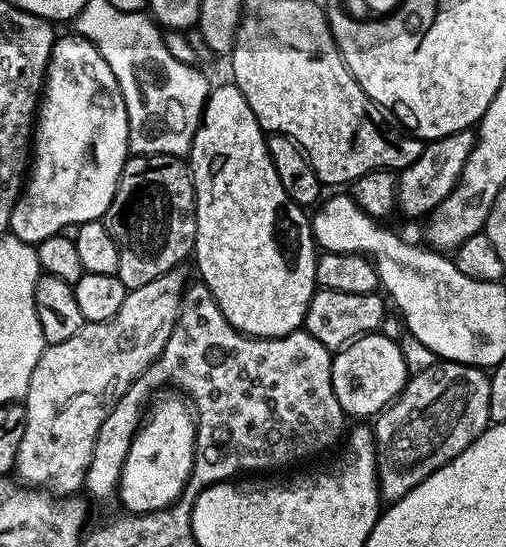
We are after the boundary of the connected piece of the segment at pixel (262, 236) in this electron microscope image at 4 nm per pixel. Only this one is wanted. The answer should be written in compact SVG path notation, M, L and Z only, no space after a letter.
M235 83L220 85L208 94L208 102L204 104L204 113L200 117L200 126L192 140L190 150L190 168L192 171L192 182L196 188L196 247L194 250L194 261L196 257L196 269L200 272L199 280L214 295L214 303L226 315L228 322L233 325L239 333L247 337L285 337L297 332L304 324L306 307L310 303L313 293L318 286L316 284L316 259L318 246L312 236L312 223L309 214L301 206L294 204L290 195L282 191L282 183L278 183L278 171L274 171L274 163L268 154L268 142L265 130L260 128L254 111L250 111L250 103L246 103L246 95L242 95L240 88Z

